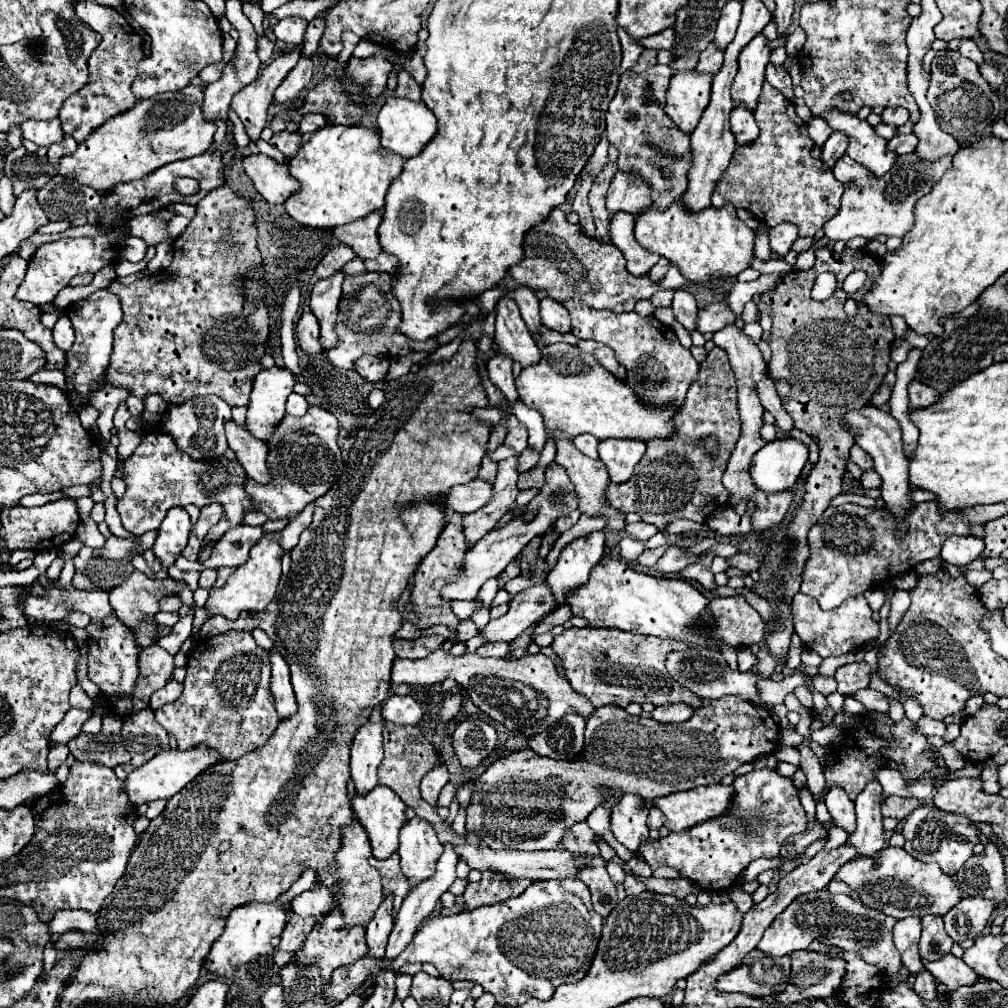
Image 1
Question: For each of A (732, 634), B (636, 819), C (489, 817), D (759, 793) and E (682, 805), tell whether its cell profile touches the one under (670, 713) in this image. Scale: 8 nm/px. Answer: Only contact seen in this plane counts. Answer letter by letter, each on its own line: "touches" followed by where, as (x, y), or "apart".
A: apart
B: apart
C: touches (666, 722)
D: apart
E: apart

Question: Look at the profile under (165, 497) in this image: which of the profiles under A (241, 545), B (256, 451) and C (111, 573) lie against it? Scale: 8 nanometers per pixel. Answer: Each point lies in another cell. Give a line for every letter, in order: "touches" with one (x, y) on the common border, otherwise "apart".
A: touches (226, 531)
B: touches (243, 468)
C: touches (146, 531)

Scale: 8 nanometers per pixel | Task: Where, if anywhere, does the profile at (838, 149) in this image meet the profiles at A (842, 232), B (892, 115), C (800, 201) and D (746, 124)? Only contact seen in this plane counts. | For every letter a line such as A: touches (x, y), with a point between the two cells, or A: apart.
A: touches (837, 160)
B: apart
C: touches (823, 166)
D: apart

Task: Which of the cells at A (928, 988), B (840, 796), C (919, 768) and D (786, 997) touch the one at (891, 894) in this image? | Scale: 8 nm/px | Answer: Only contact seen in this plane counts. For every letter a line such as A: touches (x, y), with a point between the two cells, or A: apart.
A: apart
B: apart
C: apart
D: apart

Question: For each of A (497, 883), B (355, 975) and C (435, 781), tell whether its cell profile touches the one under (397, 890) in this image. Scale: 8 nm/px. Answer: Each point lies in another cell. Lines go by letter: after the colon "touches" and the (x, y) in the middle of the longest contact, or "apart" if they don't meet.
A: apart
B: apart
C: apart

